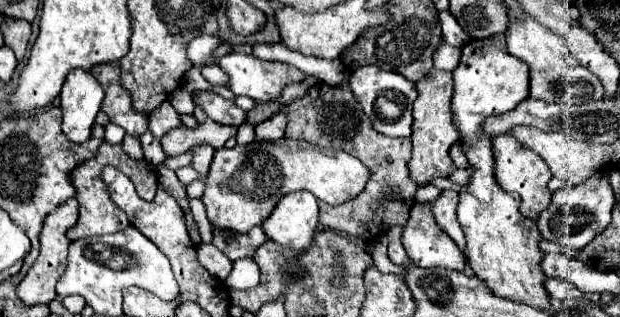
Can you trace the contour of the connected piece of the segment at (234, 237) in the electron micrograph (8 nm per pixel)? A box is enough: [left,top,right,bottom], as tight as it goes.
[213,226,267,262]

